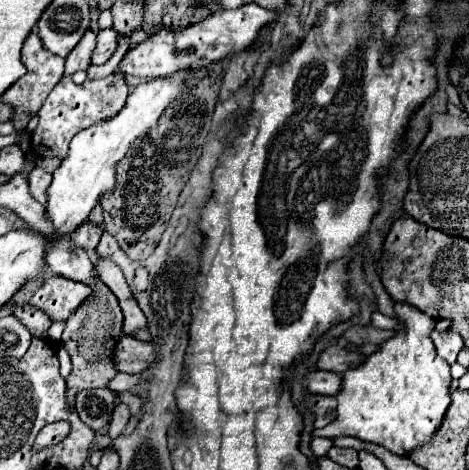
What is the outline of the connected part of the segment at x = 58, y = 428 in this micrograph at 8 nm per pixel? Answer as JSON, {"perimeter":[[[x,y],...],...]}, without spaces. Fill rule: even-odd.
{"perimeter":[[[66,420],[62,422],[54,422],[48,424],[40,430],[38,438],[36,438],[36,444],[34,444],[34,450],[42,450],[46,446],[54,446],[54,444],[60,444],[70,432],[70,424]]]}

